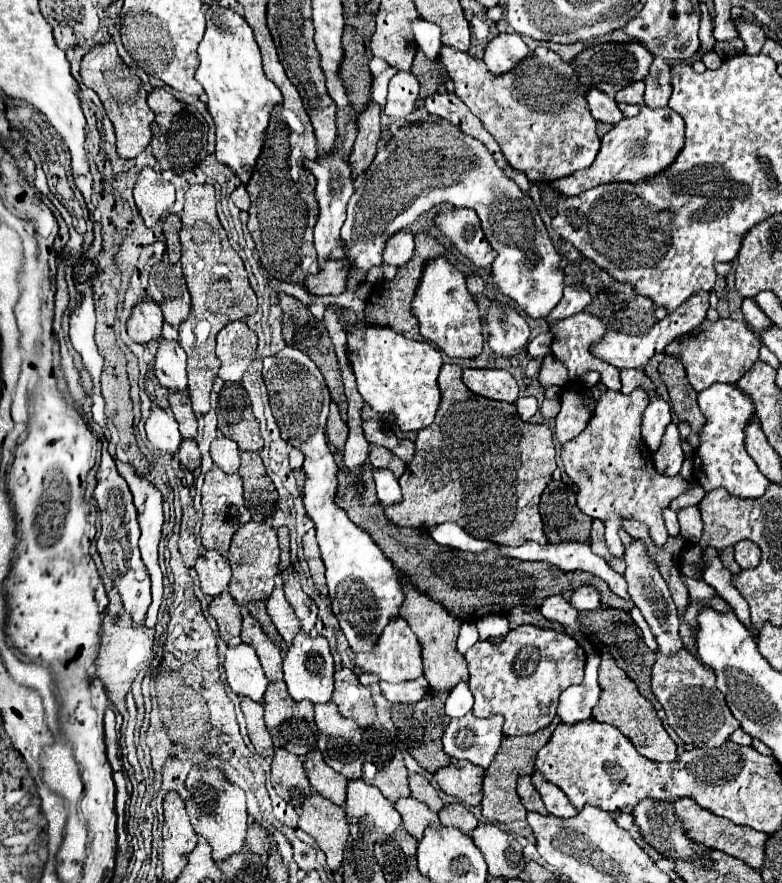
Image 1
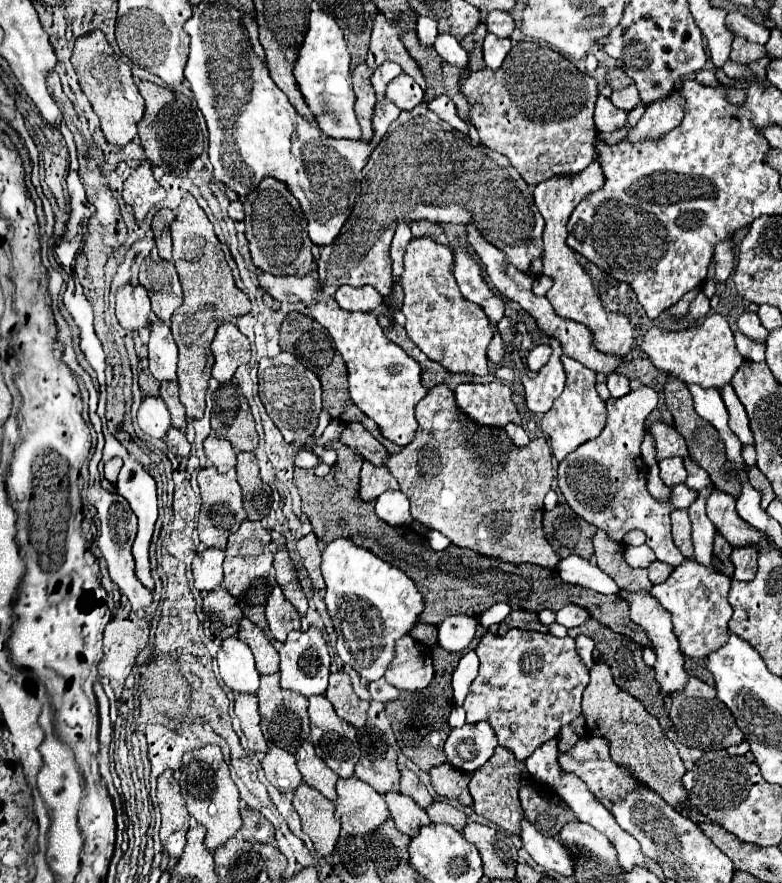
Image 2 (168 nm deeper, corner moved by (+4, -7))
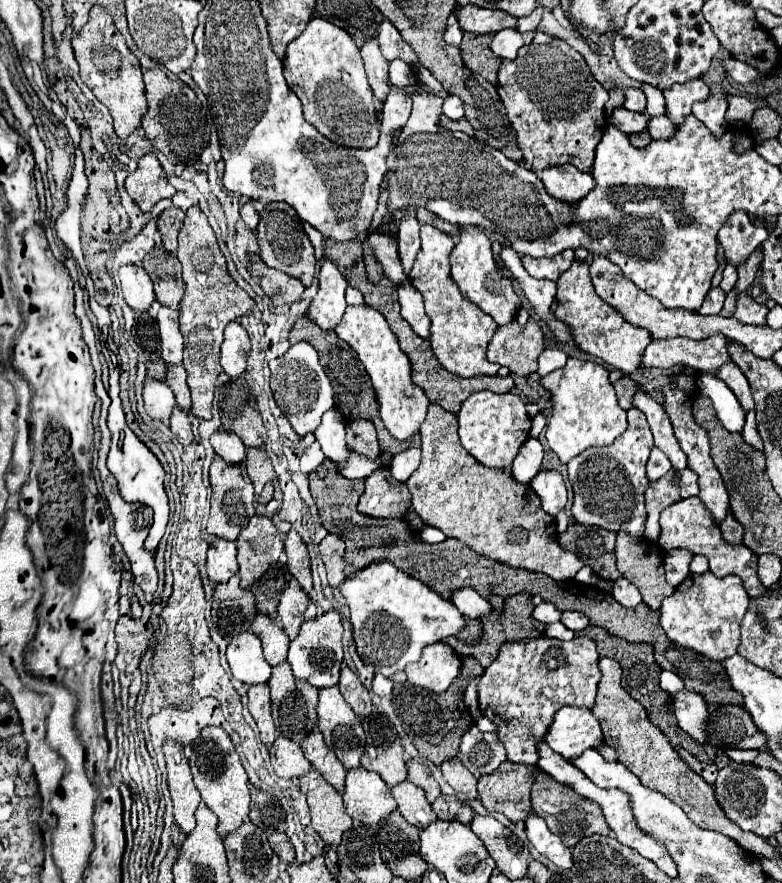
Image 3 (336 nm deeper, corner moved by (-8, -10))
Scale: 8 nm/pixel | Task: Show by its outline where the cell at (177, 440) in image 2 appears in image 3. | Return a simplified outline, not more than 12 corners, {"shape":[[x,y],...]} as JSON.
{"shape":[[175,406],[171,432],[185,446],[193,444],[191,422]]}

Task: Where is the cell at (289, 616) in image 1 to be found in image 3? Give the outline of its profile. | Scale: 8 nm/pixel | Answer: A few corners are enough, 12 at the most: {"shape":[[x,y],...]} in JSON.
{"shape":[[291,580],[279,602],[279,618],[291,640],[305,622],[309,596]]}

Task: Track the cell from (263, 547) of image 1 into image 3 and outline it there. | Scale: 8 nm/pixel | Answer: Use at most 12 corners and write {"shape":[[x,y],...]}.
{"shape":[[253,516],[237,538],[241,588],[283,554],[279,530]]}

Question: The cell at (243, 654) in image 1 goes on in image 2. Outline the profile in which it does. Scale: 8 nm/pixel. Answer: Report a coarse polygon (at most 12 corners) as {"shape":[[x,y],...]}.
{"shape":[[227,637],[219,673],[235,693],[255,693],[259,673],[249,647]]}

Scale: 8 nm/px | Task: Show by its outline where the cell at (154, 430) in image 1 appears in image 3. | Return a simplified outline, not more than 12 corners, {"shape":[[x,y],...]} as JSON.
{"shape":[[145,380],[149,418],[169,422],[175,396],[165,382]]}

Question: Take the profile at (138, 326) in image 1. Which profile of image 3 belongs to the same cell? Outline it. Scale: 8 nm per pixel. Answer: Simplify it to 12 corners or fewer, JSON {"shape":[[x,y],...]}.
{"shape":[[123,266],[119,282],[129,308],[147,312],[153,282],[139,266]]}

